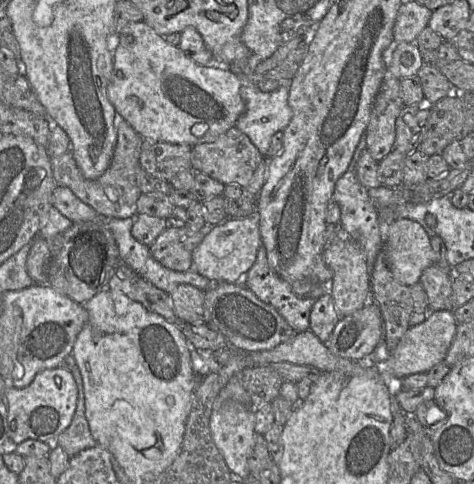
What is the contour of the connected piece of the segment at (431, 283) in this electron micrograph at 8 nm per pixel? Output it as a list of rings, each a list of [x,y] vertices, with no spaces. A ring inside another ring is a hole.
[[[436,265],[426,268],[420,278],[428,297],[428,310],[449,310],[454,312],[452,302],[452,279],[454,273],[445,273]]]

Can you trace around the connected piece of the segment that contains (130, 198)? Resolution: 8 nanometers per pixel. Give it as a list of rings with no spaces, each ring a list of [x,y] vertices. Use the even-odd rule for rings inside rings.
[[[116,113],[117,141],[111,163],[97,179],[86,179],[69,150],[60,156],[50,156],[52,173],[57,185],[68,187],[81,201],[93,208],[101,217],[129,218],[137,213],[136,202],[141,195],[136,172],[140,167],[139,156],[143,138]]]

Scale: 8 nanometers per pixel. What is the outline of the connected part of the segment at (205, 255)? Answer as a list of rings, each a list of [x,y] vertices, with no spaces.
[[[258,212],[245,218],[227,218],[224,222],[214,226],[201,243],[193,250],[192,269],[212,281],[212,283],[240,283],[242,276],[254,264],[257,251],[261,244]]]

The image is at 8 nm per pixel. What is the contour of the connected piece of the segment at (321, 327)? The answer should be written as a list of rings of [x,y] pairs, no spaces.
[[[327,292],[312,306],[310,312],[311,330],[318,339],[325,343],[340,320],[332,295]]]

